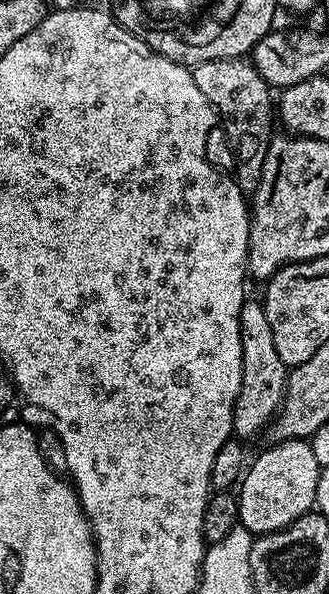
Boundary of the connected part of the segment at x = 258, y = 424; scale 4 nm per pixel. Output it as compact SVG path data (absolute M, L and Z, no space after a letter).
M244 300L239 316L241 327L241 351L243 352L243 374L241 375L241 391L237 395L237 403L233 411L233 433L236 438L248 439L266 430L275 421L283 406L286 395L289 367L281 363L281 355L277 355L277 343L273 343L273 331L269 327L269 315L265 315L262 300Z

